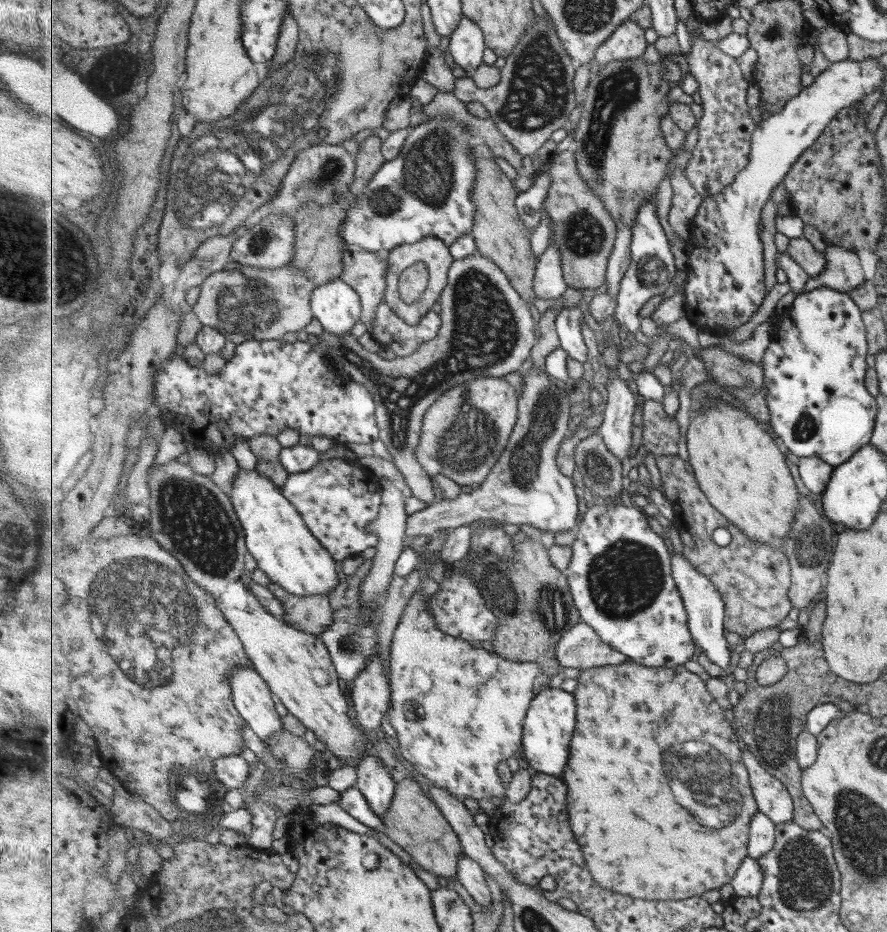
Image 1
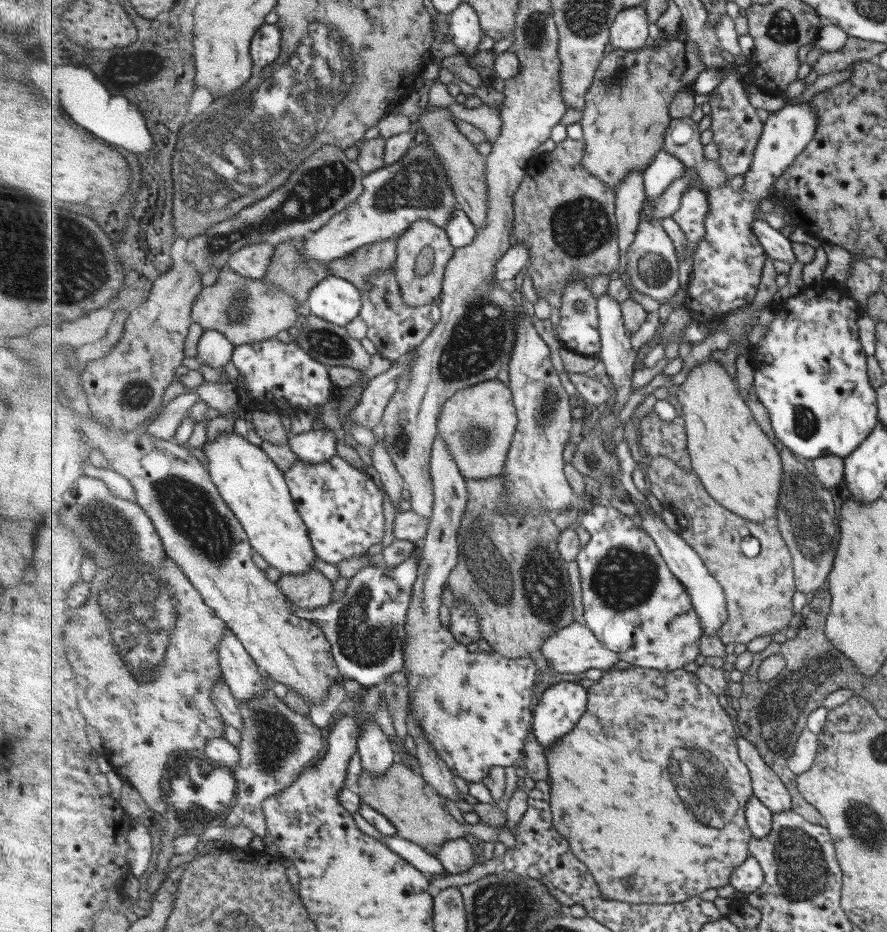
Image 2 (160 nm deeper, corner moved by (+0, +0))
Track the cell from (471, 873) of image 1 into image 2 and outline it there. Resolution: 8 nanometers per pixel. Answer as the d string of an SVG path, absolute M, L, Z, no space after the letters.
M464 838L448 840L439 850L437 858L451 875L465 874L477 863L471 844Z

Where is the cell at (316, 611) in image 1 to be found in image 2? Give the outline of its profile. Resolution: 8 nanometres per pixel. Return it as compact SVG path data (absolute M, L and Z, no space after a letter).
M315 568L306 573L282 575L277 584L302 609L318 609L333 602L334 583Z

